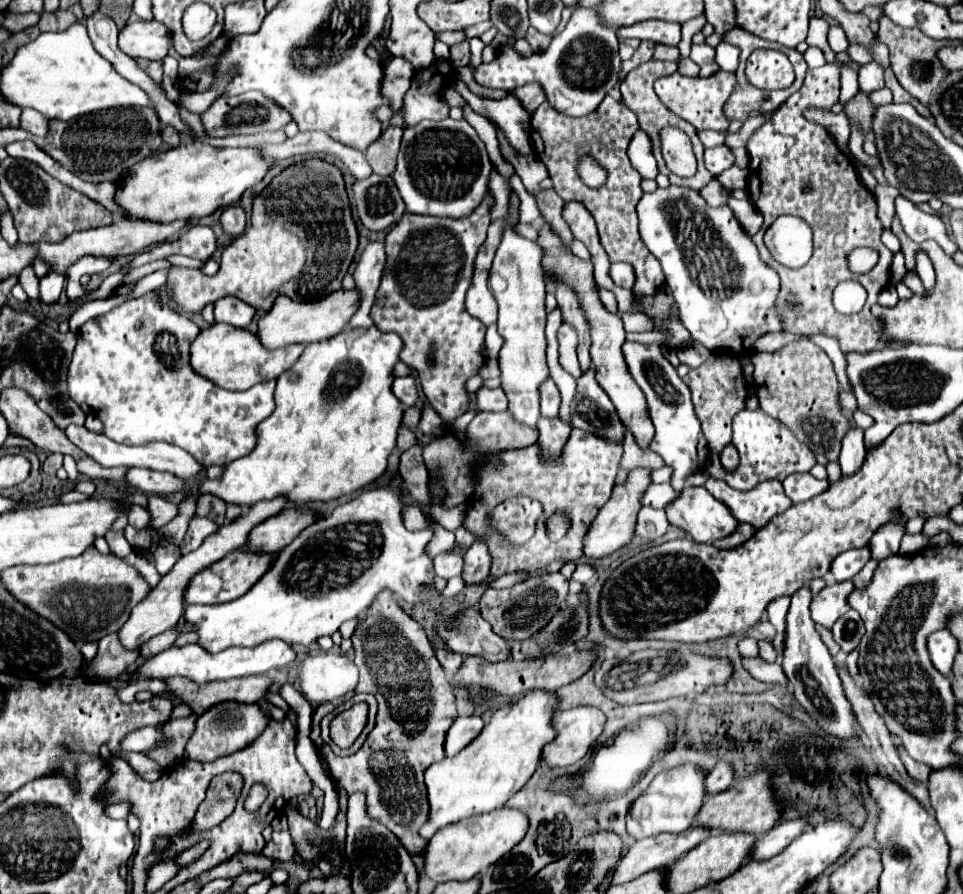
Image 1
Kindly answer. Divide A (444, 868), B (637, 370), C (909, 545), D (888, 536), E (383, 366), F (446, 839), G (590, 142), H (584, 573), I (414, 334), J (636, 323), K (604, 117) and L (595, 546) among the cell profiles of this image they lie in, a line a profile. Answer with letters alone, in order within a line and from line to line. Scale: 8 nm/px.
A F
B
C
D
E
G K
H
I
J
L

